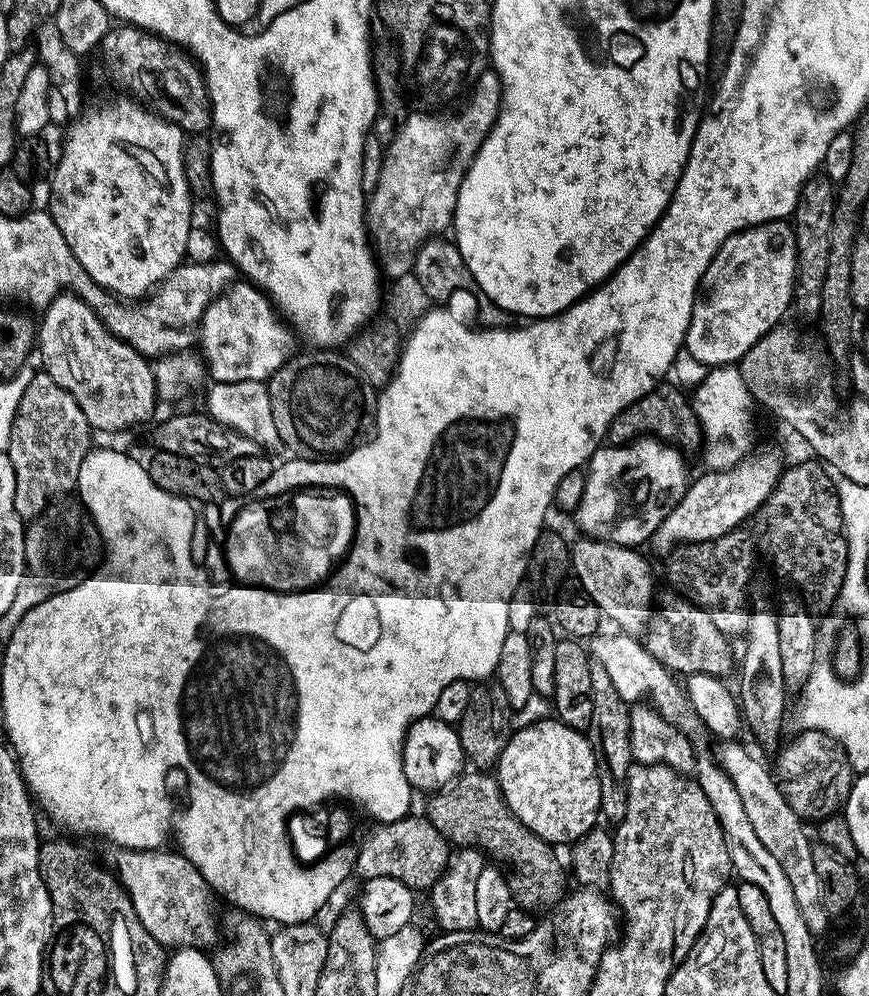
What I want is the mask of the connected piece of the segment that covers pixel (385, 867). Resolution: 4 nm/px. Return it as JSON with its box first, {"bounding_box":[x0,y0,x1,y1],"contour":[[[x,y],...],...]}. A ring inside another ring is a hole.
{"bounding_box":[354,814,450,890],"contour":[[[409,814],[390,823],[377,821],[371,825],[372,828],[360,840],[354,862],[354,868],[360,876],[359,879],[365,881],[370,878],[392,877],[398,878],[399,881],[413,890],[431,889],[432,884],[444,873],[445,866],[448,864],[450,844],[426,817],[420,814],[416,815]]]}

